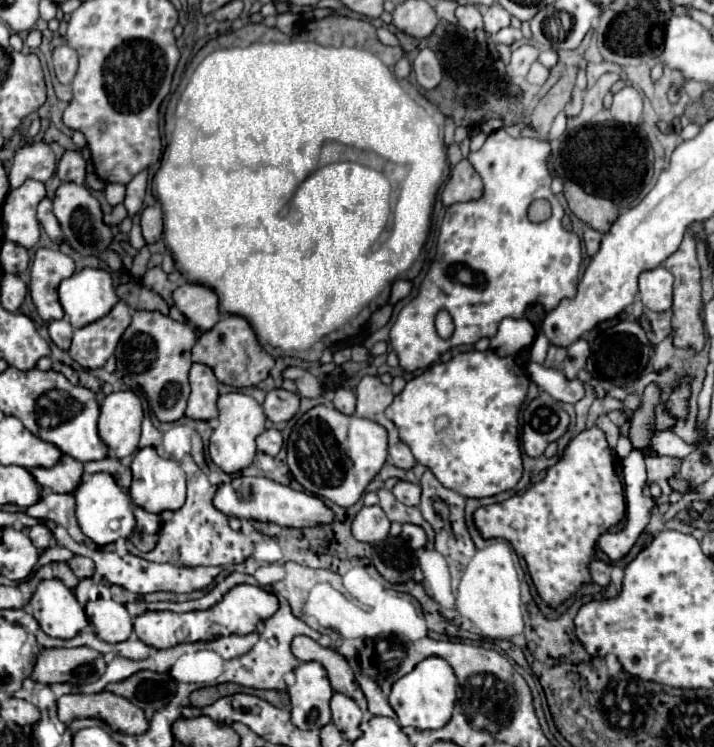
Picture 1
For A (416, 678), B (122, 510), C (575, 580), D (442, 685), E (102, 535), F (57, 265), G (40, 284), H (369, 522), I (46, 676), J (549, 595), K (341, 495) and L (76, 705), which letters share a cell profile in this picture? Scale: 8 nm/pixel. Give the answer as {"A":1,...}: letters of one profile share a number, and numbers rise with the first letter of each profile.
{"A":1,"B":2,"C":3,"D":1,"E":2,"F":4,"G":4,"H":5,"I":6,"J":3,"K":7,"L":8}

